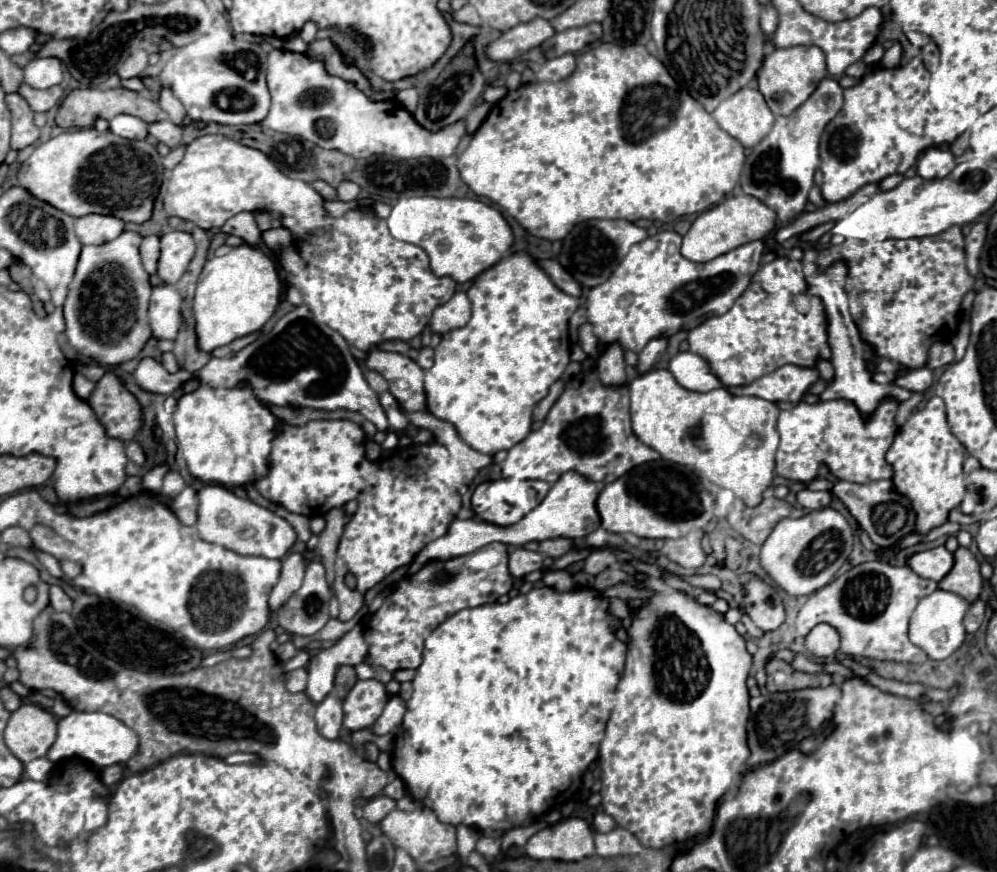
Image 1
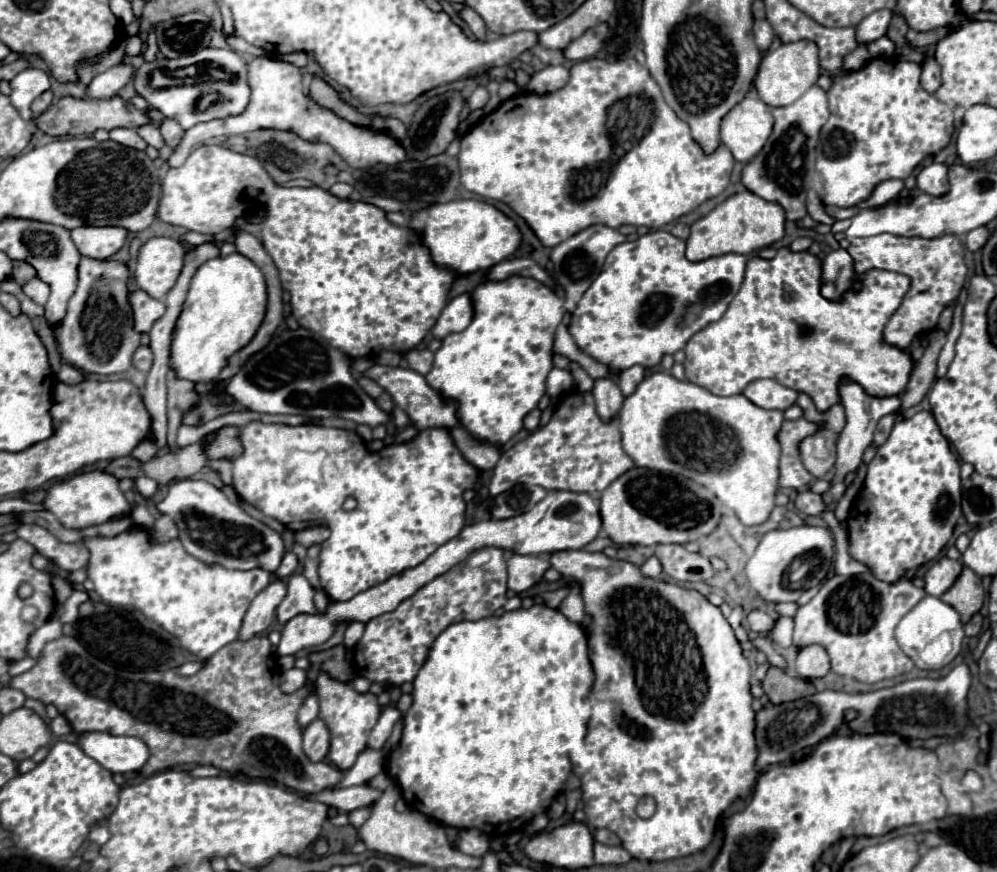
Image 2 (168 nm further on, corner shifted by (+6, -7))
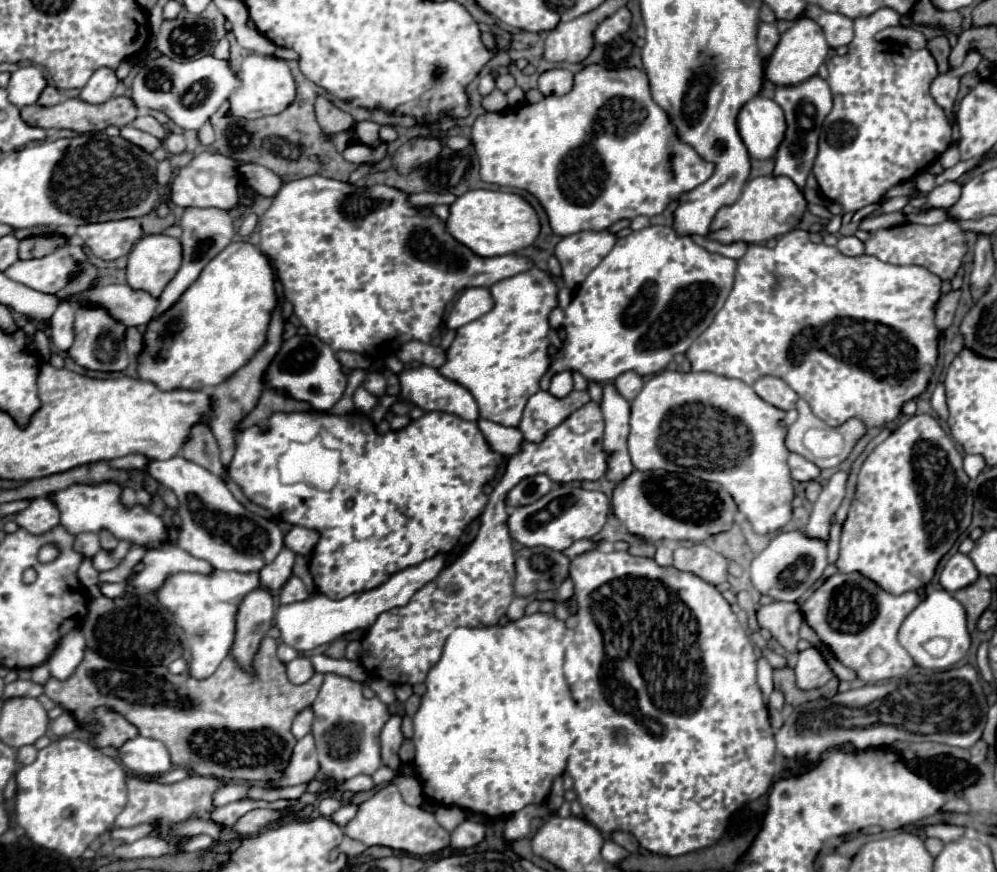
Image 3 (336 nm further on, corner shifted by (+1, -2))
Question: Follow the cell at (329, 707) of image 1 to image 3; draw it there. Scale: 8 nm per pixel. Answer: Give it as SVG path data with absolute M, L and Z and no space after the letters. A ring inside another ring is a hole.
M308 733L306 737L302 737L292 753L290 765L284 771L282 779L272 781L272 785L300 785L300 783L310 783L320 771L320 763L316 761L316 743L312 733Z

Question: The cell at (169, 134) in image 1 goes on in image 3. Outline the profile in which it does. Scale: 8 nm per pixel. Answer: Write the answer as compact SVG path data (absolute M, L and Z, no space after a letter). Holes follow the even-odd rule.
M140 115L140 117L136 117L136 119L132 121L132 125L134 125L136 129L140 129L140 131L146 131L146 133L158 137L158 139L164 139L164 137L166 137L164 125L160 125L160 123L158 123L154 117L150 117L150 115Z

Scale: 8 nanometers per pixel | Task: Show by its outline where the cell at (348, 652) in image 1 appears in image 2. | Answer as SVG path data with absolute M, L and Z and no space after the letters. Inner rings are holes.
M311 694L307 696L307 700L303 702L301 710L299 710L299 716L297 716L297 722L299 722L299 728L305 730L319 714L319 700L317 700L317 694Z

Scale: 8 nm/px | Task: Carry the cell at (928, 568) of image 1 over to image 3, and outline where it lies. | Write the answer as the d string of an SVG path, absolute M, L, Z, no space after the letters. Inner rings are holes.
M954 553L954 555L946 561L946 565L944 565L942 573L940 573L940 585L942 585L948 593L954 593L954 591L958 591L958 589L974 583L978 575L980 575L980 573L978 573L978 569L974 567L974 563L970 561L968 555Z

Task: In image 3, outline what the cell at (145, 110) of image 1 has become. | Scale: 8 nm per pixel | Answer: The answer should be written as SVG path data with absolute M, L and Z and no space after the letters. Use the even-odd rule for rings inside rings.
M112 97L106 103L100 105L92 105L80 99L66 99L58 105L52 107L42 107L42 105L28 105L22 109L22 119L28 125L36 125L42 129L72 129L76 133L98 133L104 131L108 125L116 125L116 127L124 127L128 123L132 123L138 117L138 107L134 105L134 101L130 97Z

